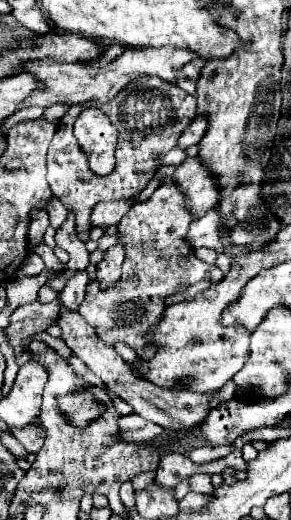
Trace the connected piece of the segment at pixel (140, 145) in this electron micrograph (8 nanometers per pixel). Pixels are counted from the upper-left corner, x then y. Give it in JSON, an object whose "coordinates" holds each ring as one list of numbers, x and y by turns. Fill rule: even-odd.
{"coordinates":[[139,76,137,80,133,80,133,84,125,86,113,100,101,104,99,108,105,110,105,114,113,120,115,128,119,130,119,142,115,152,117,162,115,162,115,170,109,176,91,174,87,156,73,134,75,114,67,114,65,118,61,118,47,154,47,182,51,186,51,192,65,204,65,208,71,208,75,212,77,216,75,226,81,240,87,238,87,232,91,228,89,212,93,204,101,200,131,198,147,186,155,168,159,166,155,158,175,148,181,132,193,122,195,96,187,94,185,90,169,82,161,82,155,76]]}

